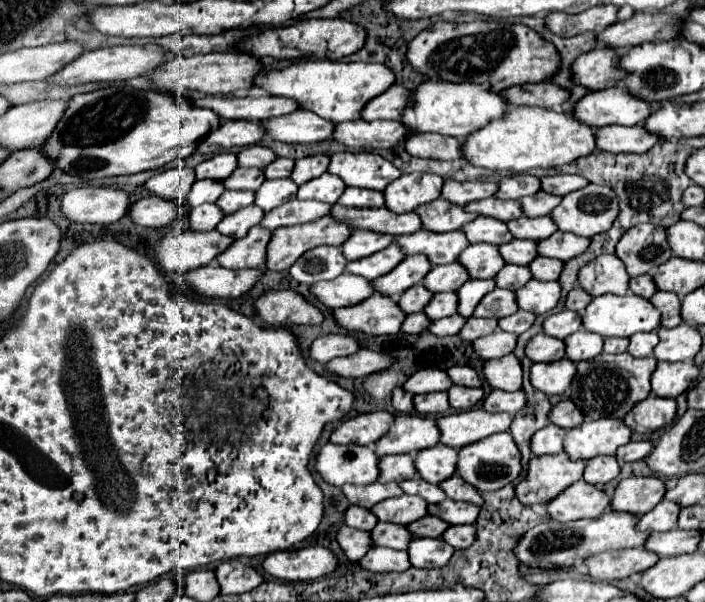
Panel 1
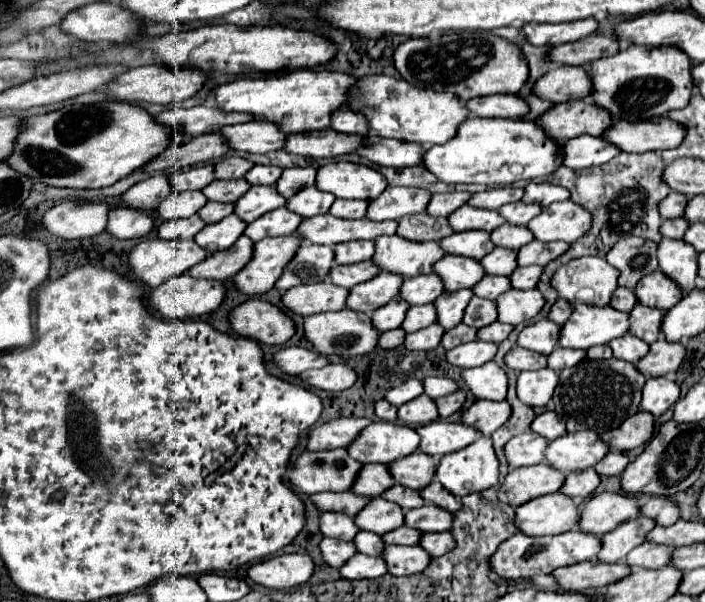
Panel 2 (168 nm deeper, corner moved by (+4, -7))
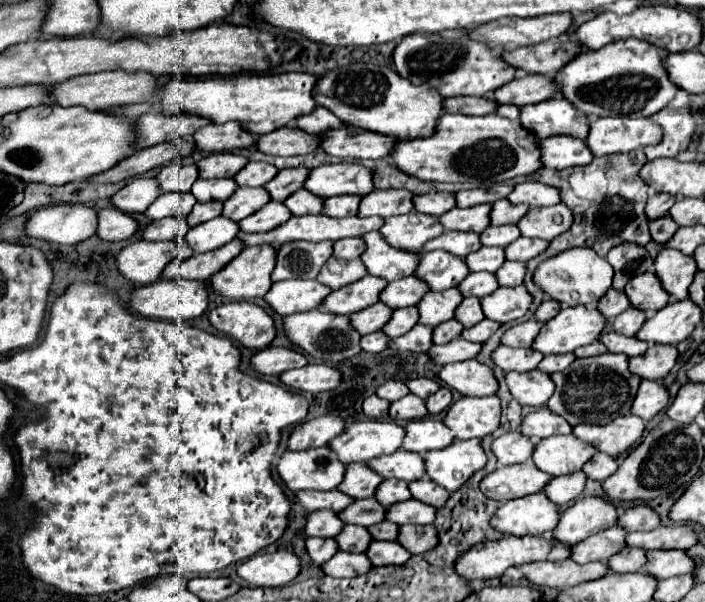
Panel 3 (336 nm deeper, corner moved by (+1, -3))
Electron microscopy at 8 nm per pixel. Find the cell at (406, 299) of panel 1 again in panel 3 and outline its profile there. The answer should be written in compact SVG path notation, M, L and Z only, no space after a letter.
M378 301L368 309L362 309L358 313L352 313L352 325L356 325L360 335L368 335L374 331L380 331L392 317L392 307L388 307L386 303Z

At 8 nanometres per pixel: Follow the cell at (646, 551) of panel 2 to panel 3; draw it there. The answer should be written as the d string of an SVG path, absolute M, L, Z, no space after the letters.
M628 547L620 553L616 553L616 557L610 557L608 567L614 573L632 573L632 571L644 571L646 563L648 563L648 559L646 559L644 549Z

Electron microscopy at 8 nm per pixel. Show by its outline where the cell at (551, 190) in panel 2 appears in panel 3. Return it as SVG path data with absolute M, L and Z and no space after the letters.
M526 181L514 187L514 191L508 195L508 201L512 203L526 203L530 207L540 205L556 205L560 203L560 191L554 187L548 187L538 181Z

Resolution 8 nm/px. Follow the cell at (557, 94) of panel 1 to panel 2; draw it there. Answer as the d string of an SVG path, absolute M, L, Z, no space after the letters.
M503 93L469 99L467 109L471 111L471 115L477 117L523 117L529 111L523 99Z

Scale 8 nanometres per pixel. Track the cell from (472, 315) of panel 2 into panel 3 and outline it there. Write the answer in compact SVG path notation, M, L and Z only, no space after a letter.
M466 297L456 309L456 319L460 319L466 327L474 327L476 323L480 323L484 319L484 313L482 313L482 307L480 307L480 299Z

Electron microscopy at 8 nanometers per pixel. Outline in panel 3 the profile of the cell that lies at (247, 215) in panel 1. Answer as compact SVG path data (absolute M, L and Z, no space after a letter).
M220 215L220 217L214 217L212 221L206 221L204 225L190 227L184 239L196 253L206 253L230 243L238 235L238 231L240 227L236 221Z

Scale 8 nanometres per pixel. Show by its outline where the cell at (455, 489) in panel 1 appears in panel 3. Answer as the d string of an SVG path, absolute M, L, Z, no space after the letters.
M422 477L420 481L412 481L410 483L410 493L418 499L418 501L424 501L436 509L440 509L446 501L448 501L448 491L440 485L436 485L434 481L430 481L428 477Z

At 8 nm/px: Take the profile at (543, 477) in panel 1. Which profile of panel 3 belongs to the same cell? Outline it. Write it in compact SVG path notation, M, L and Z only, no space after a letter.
M528 461L522 465L510 465L510 467L496 469L494 473L482 479L480 489L488 499L504 503L516 497L544 491L550 479L552 479L550 473L536 469L536 465Z

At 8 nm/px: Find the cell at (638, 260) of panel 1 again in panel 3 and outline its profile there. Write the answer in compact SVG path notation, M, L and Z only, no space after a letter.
M620 243L606 255L608 263L614 267L614 283L612 287L624 289L628 279L654 269L654 259L642 245Z

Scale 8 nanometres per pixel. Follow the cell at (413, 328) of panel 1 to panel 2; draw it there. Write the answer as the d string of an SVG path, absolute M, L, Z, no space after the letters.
M403 329L385 331L385 333L381 333L381 337L377 341L377 347L381 347L381 349L393 349L393 347L401 345L403 339L405 339L405 331Z

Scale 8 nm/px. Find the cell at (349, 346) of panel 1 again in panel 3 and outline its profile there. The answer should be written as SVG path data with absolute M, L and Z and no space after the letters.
M266 347L252 357L252 369L260 375L280 375L306 363L306 355L292 347Z

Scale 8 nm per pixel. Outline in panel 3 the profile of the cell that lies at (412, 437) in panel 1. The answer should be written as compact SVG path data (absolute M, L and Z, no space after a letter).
M358 421L350 423L336 441L330 441L330 447L346 465L352 461L366 463L374 457L398 451L404 437L404 427L394 421Z

